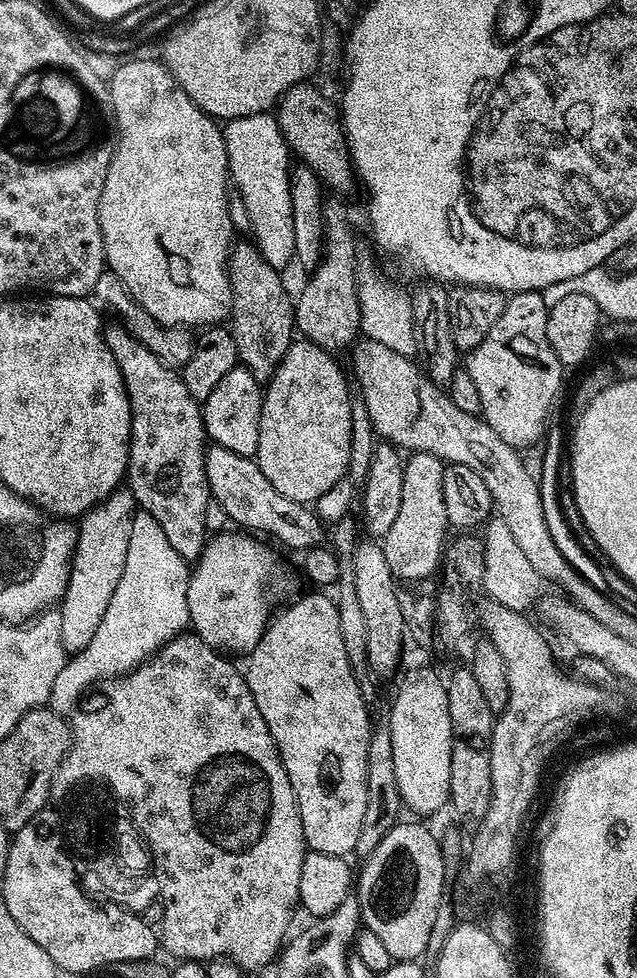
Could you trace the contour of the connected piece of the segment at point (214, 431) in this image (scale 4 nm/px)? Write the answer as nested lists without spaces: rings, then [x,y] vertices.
[[[243,366],[232,368],[230,374],[226,374],[226,378],[222,378],[218,386],[214,386],[210,398],[202,402],[207,439],[213,445],[224,447],[234,454],[255,457],[263,401],[262,384],[255,380],[250,370]]]

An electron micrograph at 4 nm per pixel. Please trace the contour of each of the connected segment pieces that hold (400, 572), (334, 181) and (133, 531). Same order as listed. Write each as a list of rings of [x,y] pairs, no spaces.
[[[414,452],[403,461],[403,466],[402,502],[389,532],[382,537],[382,547],[395,579],[409,582],[436,576],[436,567],[439,564],[441,567],[446,552],[444,535],[450,532],[450,525],[446,518],[446,502],[442,498],[445,461],[434,454]]]
[[[312,82],[296,84],[281,98],[275,113],[289,149],[319,178],[329,193],[347,194],[358,188],[356,170],[352,167],[352,155],[344,139],[342,113],[312,85]]]
[[[137,511],[134,526],[130,526],[126,567],[123,568],[118,587],[115,588],[114,595],[106,606],[106,614],[102,618],[102,623],[98,626],[94,639],[90,641],[90,646],[86,646],[86,650],[69,655],[65,659],[58,678],[54,678],[54,687],[50,689],[47,707],[60,716],[71,717],[82,697],[93,686],[110,680],[113,676],[125,676],[128,672],[136,671],[144,661],[155,656],[164,645],[181,635],[189,627],[187,610],[189,573],[189,561],[184,560],[182,554],[178,554],[178,550],[174,550],[174,546],[170,546],[166,534],[162,531],[162,526],[158,526],[157,520],[148,512]]]

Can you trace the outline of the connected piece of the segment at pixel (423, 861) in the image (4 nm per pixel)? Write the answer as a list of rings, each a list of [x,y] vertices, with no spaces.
[[[401,822],[394,825],[374,846],[374,850],[368,856],[363,857],[361,868],[354,880],[354,895],[360,903],[360,919],[363,927],[374,930],[378,939],[390,950],[393,961],[414,960],[419,961],[420,955],[428,952],[430,942],[430,930],[434,930],[434,914],[438,914],[438,906],[445,899],[444,855],[440,849],[441,841],[428,828],[420,824],[407,824]]]

